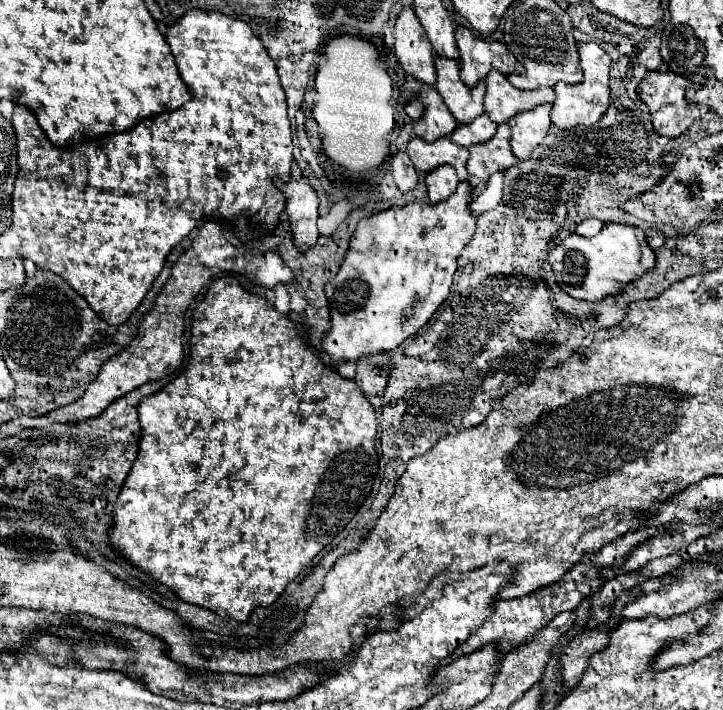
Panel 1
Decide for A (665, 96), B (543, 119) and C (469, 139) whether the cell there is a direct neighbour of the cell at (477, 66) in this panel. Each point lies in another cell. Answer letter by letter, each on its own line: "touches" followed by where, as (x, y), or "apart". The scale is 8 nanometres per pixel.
A: apart
B: apart
C: apart

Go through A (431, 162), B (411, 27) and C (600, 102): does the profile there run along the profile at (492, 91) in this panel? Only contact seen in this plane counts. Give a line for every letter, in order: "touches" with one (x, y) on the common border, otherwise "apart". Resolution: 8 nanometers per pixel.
A: apart
B: apart
C: touches (555, 95)

